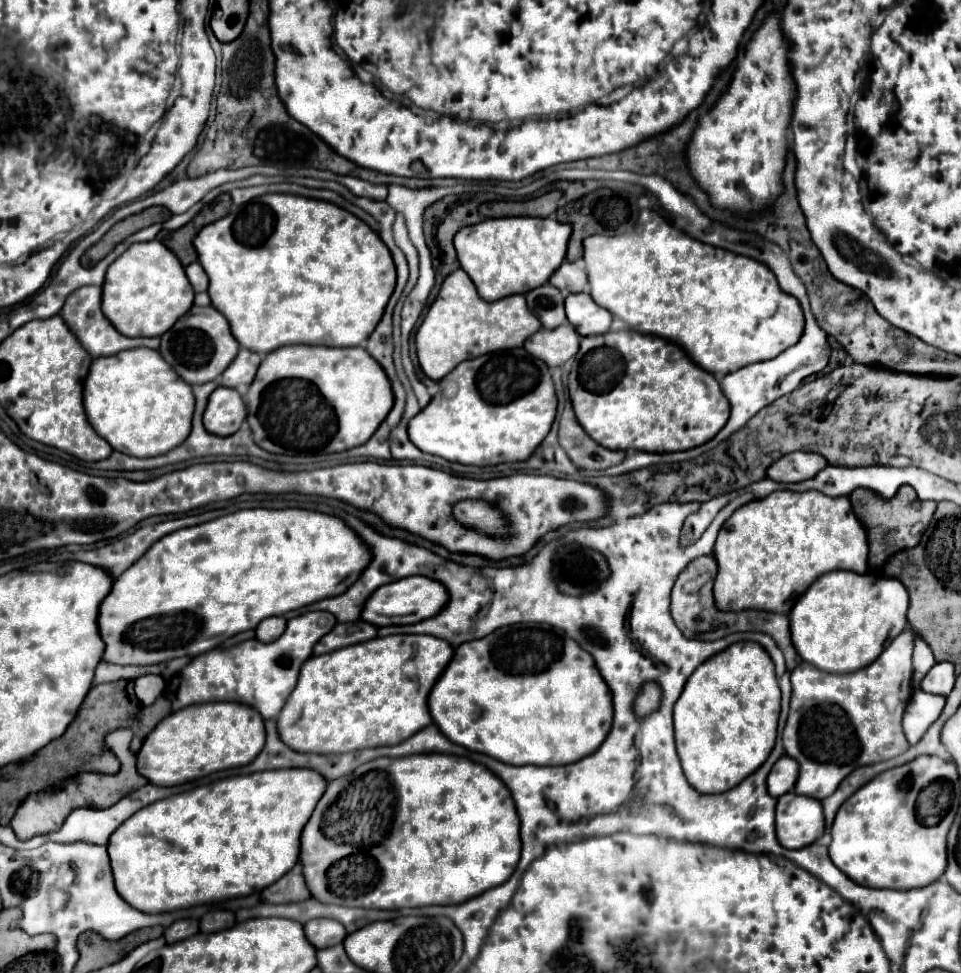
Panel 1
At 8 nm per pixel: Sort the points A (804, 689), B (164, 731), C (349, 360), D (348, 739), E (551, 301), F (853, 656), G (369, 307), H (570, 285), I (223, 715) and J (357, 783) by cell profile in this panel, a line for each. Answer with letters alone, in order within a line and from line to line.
A
B I
C
D
E
F
G
H
J

